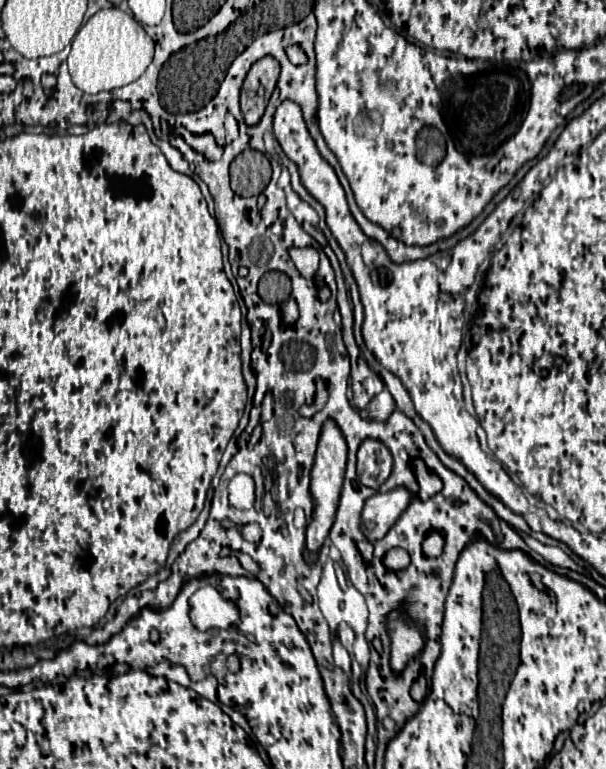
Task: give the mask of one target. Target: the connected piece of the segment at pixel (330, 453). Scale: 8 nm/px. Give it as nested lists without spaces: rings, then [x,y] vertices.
[[[326,420],[322,426],[322,436],[318,440],[318,448],[316,448],[316,456],[314,456],[314,464],[312,464],[312,472],[310,472],[310,494],[314,500],[314,516],[306,528],[306,546],[312,554],[316,554],[320,550],[320,546],[324,544],[332,522],[334,522],[334,514],[338,508],[338,496],[342,490],[342,482],[344,482],[344,470],[346,470],[346,444],[344,438],[340,438],[342,432],[336,426],[334,420]]]

